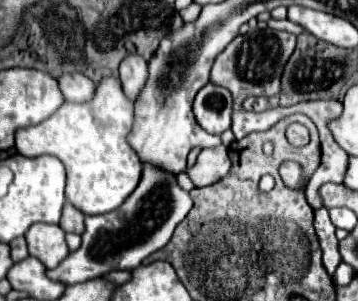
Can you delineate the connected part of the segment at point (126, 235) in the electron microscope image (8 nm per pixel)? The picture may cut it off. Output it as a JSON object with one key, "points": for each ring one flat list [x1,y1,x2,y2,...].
{"points":[[148,163,142,169,138,187,118,209,104,215,86,217,86,231,82,233,80,249,72,251,56,269,48,271,48,275,50,279,74,285,102,277,114,269,130,271,170,241,176,225,188,215,190,209,192,197,178,185,176,175]]}

